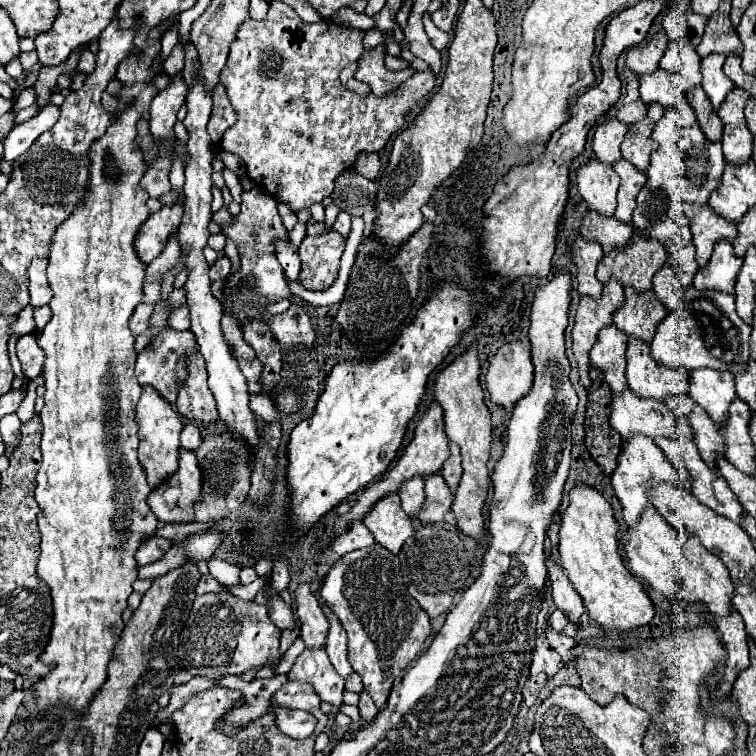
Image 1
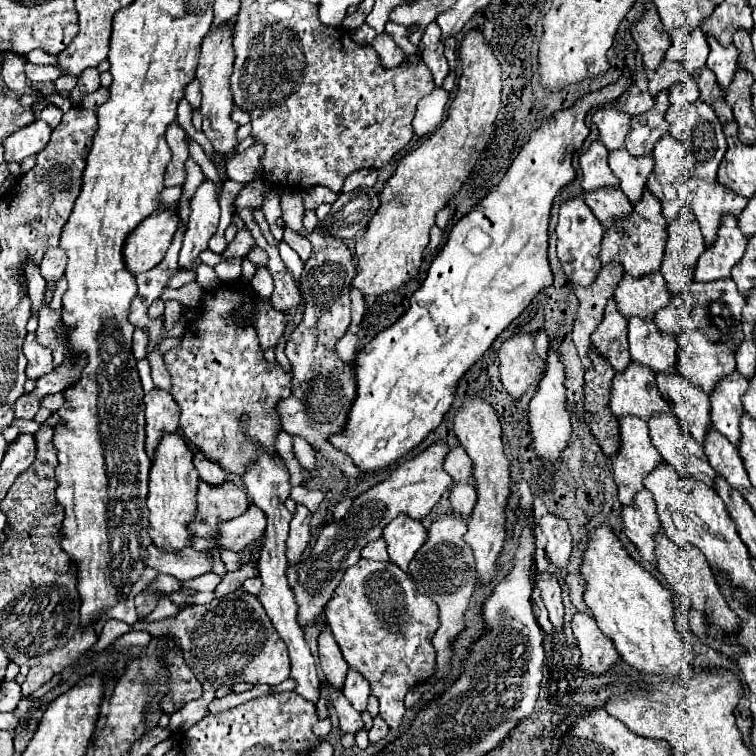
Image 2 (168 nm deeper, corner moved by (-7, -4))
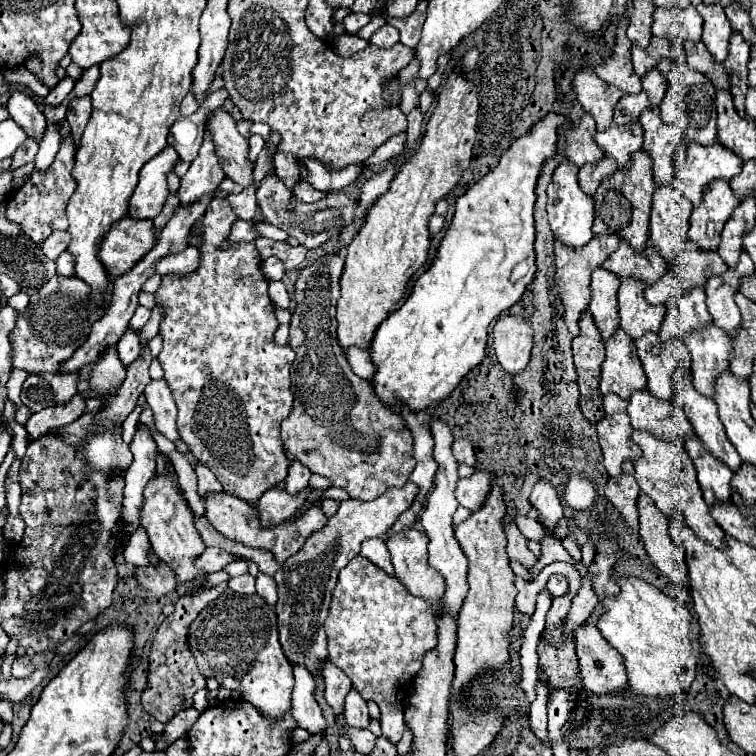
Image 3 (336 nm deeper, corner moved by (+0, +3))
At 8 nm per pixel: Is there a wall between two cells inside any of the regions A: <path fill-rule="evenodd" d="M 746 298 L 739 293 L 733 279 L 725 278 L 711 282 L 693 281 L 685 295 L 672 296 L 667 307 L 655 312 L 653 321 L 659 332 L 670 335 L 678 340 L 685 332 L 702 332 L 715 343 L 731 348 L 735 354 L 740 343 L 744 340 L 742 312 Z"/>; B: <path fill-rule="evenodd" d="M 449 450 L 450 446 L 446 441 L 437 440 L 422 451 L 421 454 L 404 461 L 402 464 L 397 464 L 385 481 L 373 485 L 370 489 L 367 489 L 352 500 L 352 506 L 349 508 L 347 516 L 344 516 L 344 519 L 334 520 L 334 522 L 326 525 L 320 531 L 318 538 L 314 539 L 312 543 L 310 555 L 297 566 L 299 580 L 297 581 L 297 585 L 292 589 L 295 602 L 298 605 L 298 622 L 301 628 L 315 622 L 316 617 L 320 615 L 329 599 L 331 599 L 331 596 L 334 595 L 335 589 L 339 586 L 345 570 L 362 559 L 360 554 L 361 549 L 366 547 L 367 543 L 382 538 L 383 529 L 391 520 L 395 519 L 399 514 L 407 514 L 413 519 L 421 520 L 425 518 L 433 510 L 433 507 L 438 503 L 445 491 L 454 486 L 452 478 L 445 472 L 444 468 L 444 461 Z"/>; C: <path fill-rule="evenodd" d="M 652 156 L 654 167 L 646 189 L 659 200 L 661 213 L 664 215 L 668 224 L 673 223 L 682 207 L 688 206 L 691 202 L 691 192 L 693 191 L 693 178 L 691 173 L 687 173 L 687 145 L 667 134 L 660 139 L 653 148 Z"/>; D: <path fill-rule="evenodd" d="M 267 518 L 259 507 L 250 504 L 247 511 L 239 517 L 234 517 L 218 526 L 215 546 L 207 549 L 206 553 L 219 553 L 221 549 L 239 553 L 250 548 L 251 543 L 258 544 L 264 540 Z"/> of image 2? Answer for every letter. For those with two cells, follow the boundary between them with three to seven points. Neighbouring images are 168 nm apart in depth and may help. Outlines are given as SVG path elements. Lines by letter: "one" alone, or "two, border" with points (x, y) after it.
A: one
B: one
C: one
D: one

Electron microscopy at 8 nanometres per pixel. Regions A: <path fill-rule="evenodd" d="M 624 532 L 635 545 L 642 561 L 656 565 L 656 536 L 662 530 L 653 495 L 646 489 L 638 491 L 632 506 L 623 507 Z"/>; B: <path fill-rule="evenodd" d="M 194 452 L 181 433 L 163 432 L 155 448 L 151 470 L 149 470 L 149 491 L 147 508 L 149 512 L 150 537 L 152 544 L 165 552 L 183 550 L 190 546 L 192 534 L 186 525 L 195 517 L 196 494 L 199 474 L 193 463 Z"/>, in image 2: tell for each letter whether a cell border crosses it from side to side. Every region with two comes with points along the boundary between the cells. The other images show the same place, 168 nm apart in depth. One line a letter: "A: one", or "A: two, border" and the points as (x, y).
A: one
B: one

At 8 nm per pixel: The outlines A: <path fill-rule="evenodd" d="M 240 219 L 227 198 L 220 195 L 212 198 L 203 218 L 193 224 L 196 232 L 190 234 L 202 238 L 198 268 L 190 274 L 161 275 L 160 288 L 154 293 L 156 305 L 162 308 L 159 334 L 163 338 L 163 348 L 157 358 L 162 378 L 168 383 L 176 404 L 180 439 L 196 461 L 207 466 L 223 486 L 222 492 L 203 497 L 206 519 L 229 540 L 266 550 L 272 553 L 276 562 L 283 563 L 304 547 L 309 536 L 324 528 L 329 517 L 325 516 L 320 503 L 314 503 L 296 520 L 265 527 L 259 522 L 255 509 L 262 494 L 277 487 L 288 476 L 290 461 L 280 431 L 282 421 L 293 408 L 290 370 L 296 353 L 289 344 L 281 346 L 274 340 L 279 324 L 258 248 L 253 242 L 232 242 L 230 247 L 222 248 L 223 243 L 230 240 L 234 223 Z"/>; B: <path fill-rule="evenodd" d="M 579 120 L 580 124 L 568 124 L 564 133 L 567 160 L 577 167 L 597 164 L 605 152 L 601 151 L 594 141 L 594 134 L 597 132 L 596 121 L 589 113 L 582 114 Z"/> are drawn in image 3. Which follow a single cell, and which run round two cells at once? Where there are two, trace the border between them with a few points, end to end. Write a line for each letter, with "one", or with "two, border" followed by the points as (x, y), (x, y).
A: two, border (223, 491), (243, 499), (254, 507)
B: one

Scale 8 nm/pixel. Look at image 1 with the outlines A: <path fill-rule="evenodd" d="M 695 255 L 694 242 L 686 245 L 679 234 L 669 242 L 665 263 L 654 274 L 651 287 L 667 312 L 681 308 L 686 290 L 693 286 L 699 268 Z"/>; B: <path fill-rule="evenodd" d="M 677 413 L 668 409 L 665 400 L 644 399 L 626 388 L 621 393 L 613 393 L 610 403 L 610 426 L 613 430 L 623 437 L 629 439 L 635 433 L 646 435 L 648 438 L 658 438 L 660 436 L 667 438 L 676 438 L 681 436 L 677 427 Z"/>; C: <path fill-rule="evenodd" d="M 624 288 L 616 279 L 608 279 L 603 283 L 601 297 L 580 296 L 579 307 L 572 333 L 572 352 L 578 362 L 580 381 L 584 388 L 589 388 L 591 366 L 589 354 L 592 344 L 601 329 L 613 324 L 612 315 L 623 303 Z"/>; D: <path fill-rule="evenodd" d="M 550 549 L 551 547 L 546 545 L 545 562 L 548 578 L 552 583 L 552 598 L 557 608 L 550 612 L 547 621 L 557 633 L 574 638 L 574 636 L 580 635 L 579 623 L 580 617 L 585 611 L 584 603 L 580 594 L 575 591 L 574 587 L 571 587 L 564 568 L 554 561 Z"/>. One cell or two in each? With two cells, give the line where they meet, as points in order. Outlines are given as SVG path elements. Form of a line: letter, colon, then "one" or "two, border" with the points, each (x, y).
A: one
B: one
C: one
D: two, border (556, 608), (562, 610), (578, 624)

